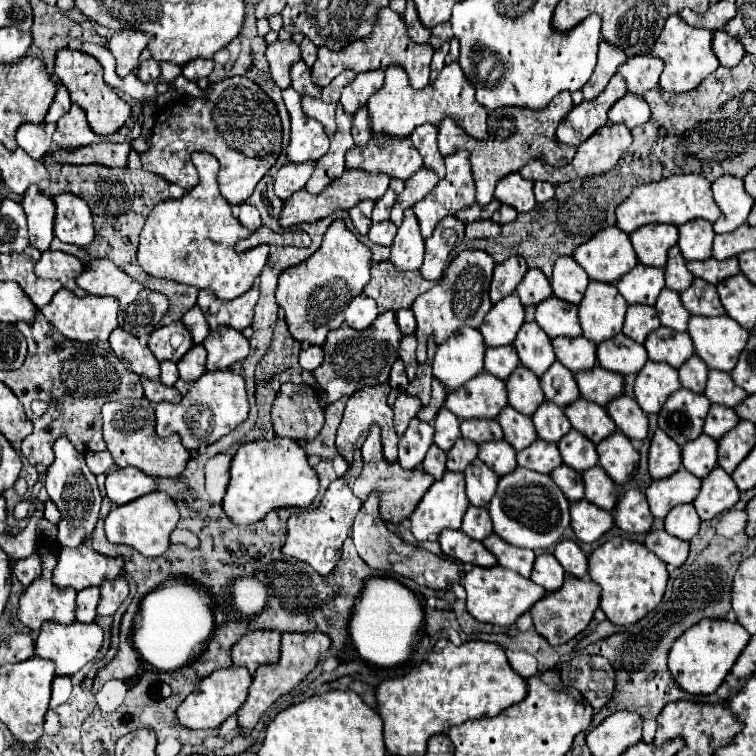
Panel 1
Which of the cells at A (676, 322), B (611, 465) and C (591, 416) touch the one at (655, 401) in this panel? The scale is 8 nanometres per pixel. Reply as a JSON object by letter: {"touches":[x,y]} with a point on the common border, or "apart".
{"A":"apart","B":"apart","C":"apart"}

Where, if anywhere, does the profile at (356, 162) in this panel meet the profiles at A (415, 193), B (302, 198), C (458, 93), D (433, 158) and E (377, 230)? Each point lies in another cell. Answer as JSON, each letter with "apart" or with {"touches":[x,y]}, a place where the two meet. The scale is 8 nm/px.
{"A":{"touches":[414,172]},"B":{"touches":[369,171]},"C":{"touches":[390,134]},"D":{"touches":[416,149]},"E":"apart"}

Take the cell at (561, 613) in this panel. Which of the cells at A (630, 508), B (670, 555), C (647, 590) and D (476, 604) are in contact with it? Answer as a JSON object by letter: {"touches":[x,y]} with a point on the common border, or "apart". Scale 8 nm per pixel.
{"A":"apart","B":"apart","C":{"touches":[600,589]},"D":{"touches":[537,601]}}

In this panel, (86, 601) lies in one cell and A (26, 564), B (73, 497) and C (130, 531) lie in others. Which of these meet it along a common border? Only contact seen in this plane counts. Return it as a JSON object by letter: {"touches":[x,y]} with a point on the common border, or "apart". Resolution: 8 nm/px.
{"A":"apart","B":"apart","C":"apart"}

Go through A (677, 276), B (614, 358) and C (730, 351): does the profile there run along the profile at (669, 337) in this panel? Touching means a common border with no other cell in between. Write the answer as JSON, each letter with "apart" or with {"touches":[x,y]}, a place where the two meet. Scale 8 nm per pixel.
{"A":"apart","B":{"touches":[645,350]},"C":{"touches":[691,340]}}

